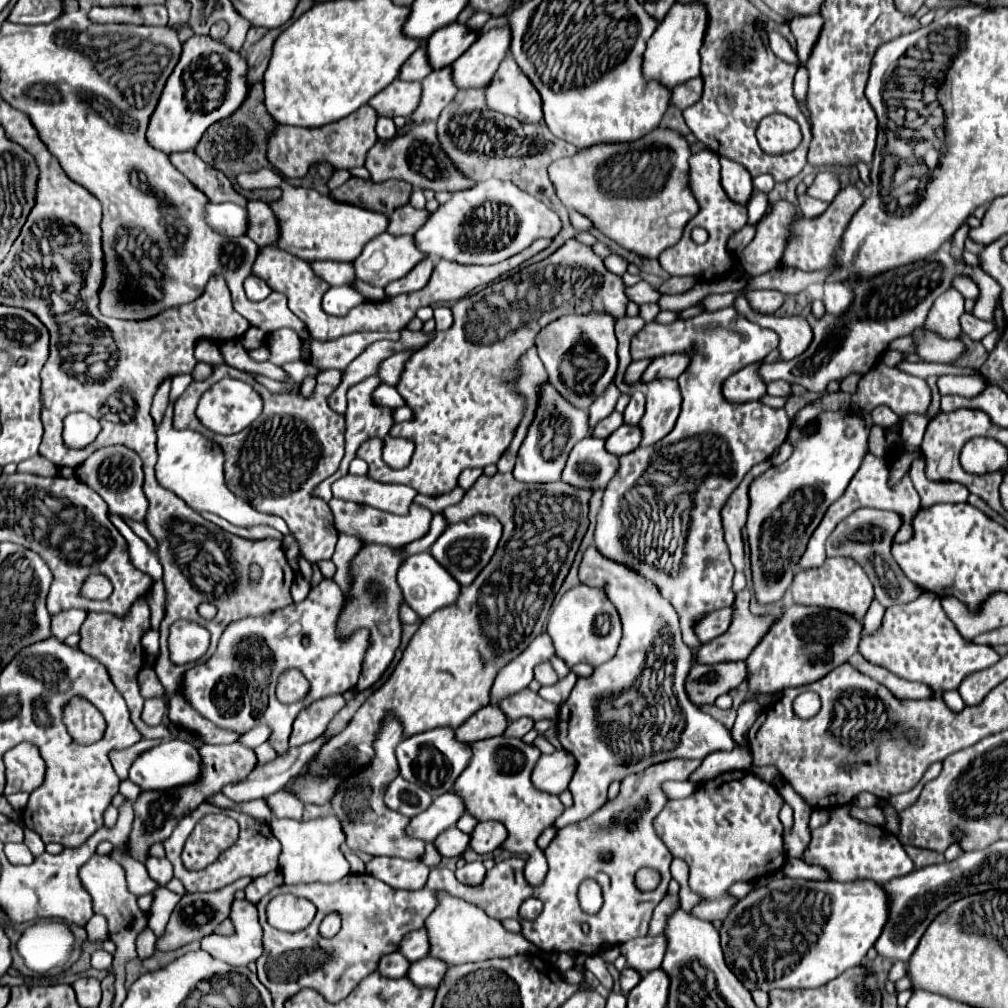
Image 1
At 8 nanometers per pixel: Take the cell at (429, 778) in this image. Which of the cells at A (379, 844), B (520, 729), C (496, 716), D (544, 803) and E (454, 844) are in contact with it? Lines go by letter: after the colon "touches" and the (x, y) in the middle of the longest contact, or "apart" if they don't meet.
A: touches (395, 754)
B: apart
C: touches (457, 739)
D: touches (465, 767)
E: apart

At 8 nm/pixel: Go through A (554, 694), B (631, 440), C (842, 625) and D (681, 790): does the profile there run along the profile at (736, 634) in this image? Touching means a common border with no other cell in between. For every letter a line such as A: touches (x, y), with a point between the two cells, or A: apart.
A: apart
B: apart
C: touches (761, 639)
D: apart

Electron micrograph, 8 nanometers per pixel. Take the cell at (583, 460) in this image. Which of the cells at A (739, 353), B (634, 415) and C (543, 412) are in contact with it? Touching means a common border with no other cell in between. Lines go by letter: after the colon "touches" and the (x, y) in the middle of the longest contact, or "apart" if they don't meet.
A: touches (613, 475)
B: apart
C: touches (568, 454)

